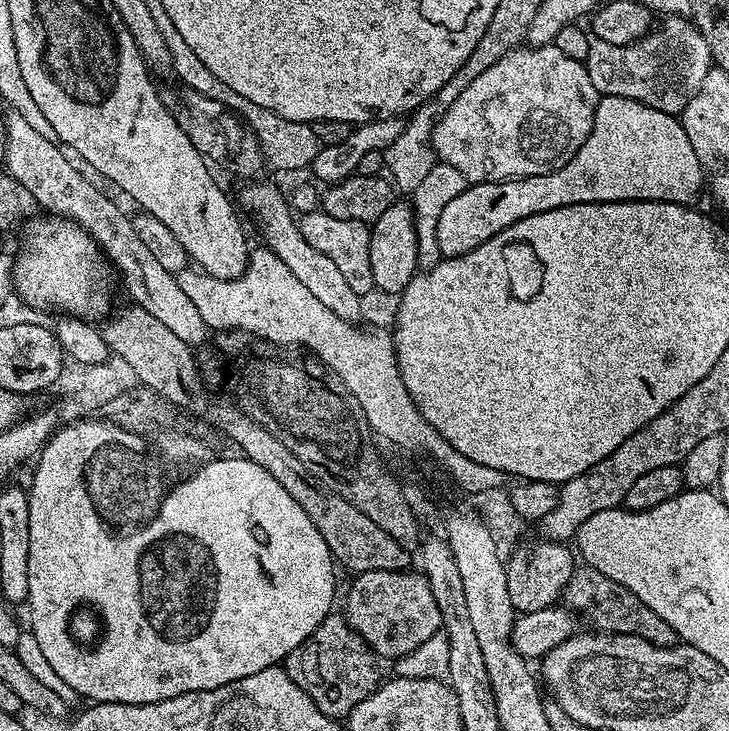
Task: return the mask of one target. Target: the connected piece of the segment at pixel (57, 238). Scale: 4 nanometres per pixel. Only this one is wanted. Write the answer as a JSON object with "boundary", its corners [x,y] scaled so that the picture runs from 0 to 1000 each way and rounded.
{"boundary":[[[70,293],[52,295],[40,302],[43,312],[27,328],[29,350],[21,352],[16,380],[21,404],[48,424],[67,416],[78,421],[78,428],[108,434],[115,439],[132,440],[147,434],[156,421],[156,372],[148,352],[129,331],[126,321],[102,302]]]}

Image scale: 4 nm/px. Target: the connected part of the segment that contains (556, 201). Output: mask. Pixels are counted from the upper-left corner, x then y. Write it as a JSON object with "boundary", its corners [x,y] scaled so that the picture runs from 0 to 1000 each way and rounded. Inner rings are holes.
{"boundary":[[[824,131],[818,142],[818,170],[809,189],[798,194],[798,205],[765,233],[754,238],[723,241],[715,246],[684,246],[676,252],[643,252],[628,271],[621,271],[601,297],[599,334],[605,352],[632,350],[678,326],[694,309],[727,298],[727,293],[743,293],[749,287],[765,287],[765,282],[793,282],[794,279],[824,279],[826,276],[853,276],[855,274],[901,274],[920,279],[948,280],[960,261],[967,261],[968,241],[963,216],[947,200],[941,178],[920,153],[897,150],[881,140],[846,131]]]}

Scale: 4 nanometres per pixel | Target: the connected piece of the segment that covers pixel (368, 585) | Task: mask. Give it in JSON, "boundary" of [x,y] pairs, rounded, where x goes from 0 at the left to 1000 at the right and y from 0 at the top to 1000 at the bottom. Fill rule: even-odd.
{"boundary":[[[508,780],[490,787],[484,793],[484,799],[477,804],[477,817],[472,821],[469,841],[517,899],[545,900],[562,895],[565,889],[578,884],[579,878],[584,878],[598,865],[605,863],[606,850],[601,824],[595,824],[595,807],[590,807],[590,796],[576,787],[575,781]]]}

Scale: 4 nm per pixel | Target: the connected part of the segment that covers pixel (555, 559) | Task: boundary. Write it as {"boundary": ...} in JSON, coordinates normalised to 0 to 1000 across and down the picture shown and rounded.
{"boundary":[[[745,736],[737,740],[737,744],[715,743],[694,770],[700,824],[713,840],[759,830],[772,817],[774,804],[793,776],[791,762],[778,743]]]}

